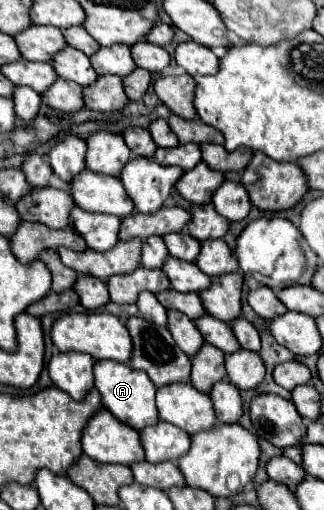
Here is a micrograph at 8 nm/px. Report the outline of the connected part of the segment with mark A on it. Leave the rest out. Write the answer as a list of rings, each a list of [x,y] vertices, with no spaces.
[[[96,360],[94,362],[94,386],[100,392],[102,406],[112,412],[120,422],[128,424],[134,430],[142,430],[146,426],[156,424],[158,412],[156,412],[156,386],[150,382],[150,378],[142,370],[134,370],[128,364],[112,362],[112,360]]]

